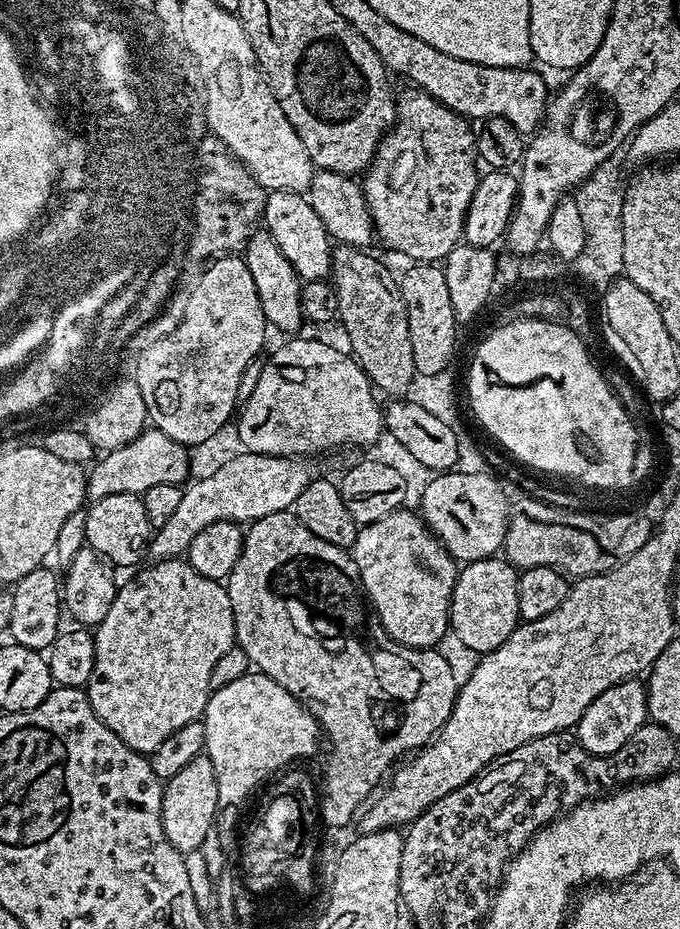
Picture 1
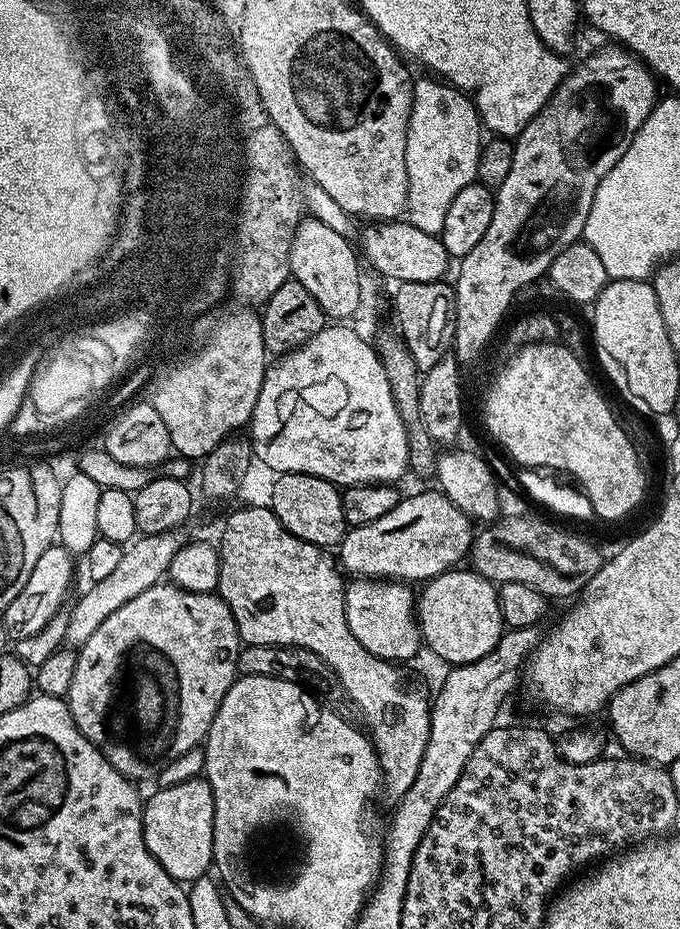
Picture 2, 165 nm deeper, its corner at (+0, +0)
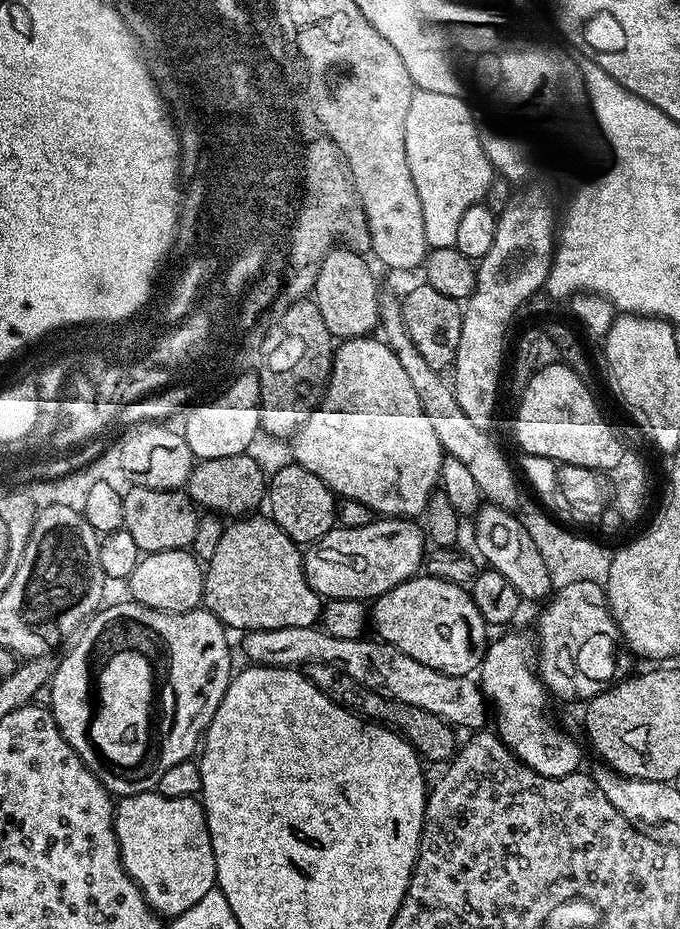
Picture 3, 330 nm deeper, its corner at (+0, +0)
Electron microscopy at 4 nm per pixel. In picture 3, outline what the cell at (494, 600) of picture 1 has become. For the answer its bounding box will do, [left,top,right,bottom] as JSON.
[370,574,490,676]

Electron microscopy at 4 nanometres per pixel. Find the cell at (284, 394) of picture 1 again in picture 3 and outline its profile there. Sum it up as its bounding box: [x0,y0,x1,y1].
[290,335,446,518]

